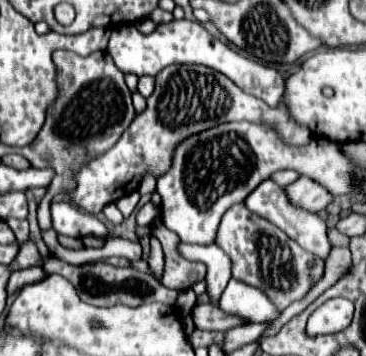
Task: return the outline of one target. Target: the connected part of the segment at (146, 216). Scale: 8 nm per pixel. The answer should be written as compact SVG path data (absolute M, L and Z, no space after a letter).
M148 202L148 204L144 204L144 206L138 210L138 214L136 214L136 224L138 224L138 226L150 226L150 224L154 222L156 214L158 214L158 208L156 208L152 202Z

